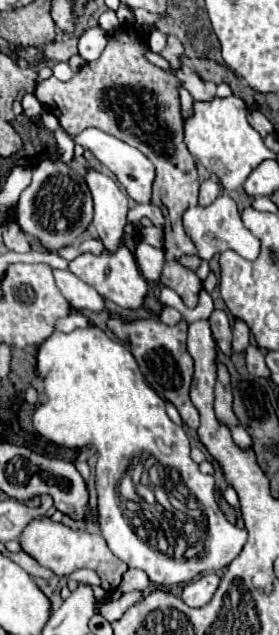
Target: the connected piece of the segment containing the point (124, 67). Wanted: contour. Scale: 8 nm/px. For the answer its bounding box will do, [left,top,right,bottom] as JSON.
[35,26,201,306]

